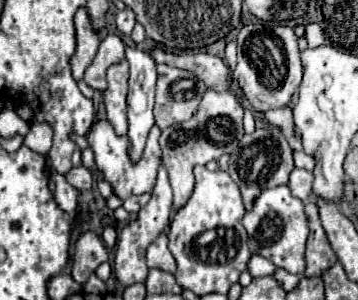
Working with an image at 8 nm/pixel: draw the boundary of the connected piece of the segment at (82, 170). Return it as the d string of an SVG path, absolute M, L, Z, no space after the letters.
M84 166L73 167L64 175L69 183L78 190L89 190L92 188L93 175Z

